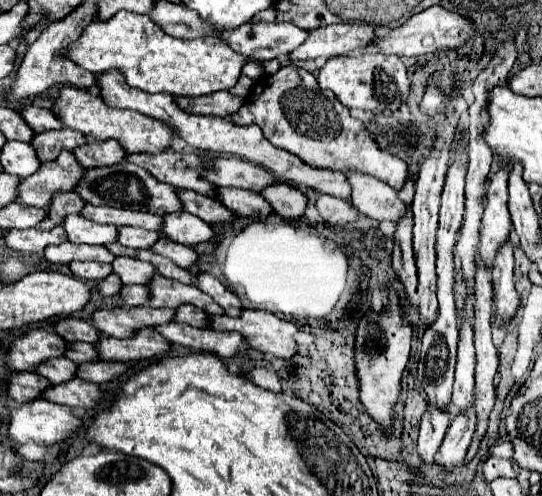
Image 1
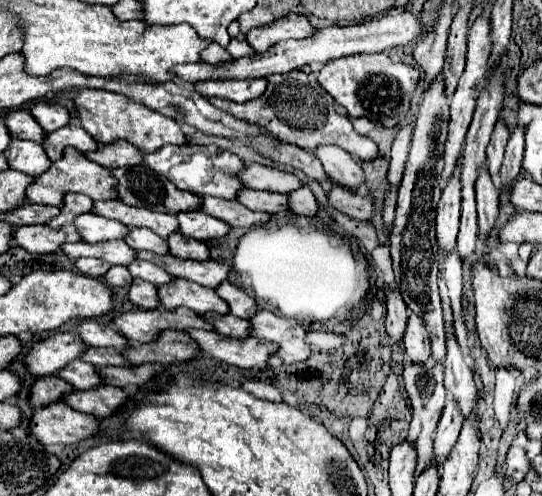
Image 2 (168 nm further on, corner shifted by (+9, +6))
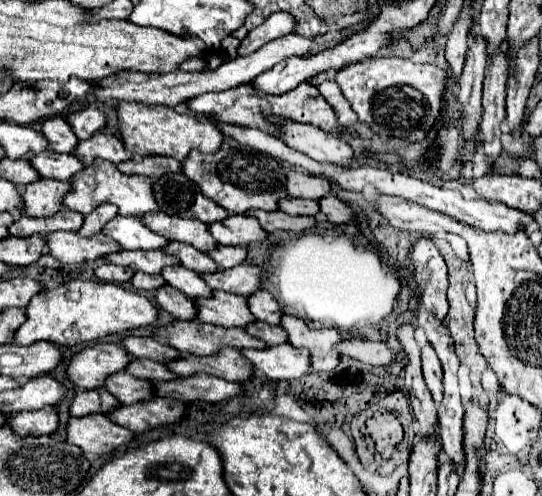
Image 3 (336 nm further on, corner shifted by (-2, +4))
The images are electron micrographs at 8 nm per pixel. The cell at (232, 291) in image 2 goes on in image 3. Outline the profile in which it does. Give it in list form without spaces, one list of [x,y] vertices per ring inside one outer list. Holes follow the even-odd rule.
[[[259,290],[253,296],[249,296],[249,308],[251,308],[251,314],[261,322],[267,322],[267,324],[281,322],[283,310],[267,290]]]

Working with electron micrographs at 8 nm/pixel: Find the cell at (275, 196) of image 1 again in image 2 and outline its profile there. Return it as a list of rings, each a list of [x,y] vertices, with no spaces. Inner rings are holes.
[[[302,186],[296,192],[288,194],[288,210],[298,216],[314,216],[318,212],[318,204],[314,194],[306,186]]]

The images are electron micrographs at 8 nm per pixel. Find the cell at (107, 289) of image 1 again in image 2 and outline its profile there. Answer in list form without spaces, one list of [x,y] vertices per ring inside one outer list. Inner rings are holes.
[[[112,266],[106,274],[104,274],[104,282],[108,286],[130,286],[132,276],[128,274],[126,266]]]

